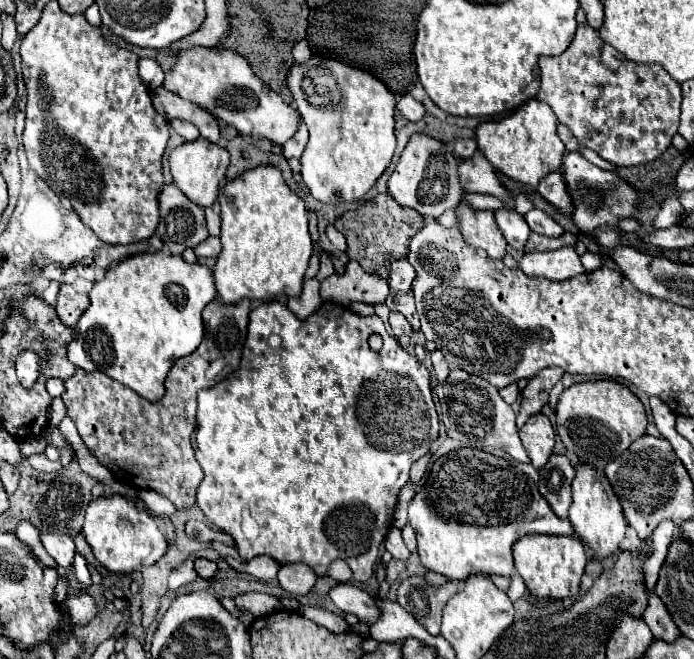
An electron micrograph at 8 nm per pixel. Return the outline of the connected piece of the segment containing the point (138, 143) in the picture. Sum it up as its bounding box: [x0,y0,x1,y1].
[20,2,168,244]

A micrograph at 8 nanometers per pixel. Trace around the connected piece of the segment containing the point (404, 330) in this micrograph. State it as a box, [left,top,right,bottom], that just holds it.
[389,312,412,338]

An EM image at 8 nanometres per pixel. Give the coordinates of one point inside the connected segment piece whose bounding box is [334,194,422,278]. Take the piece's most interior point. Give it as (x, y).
(379, 230)

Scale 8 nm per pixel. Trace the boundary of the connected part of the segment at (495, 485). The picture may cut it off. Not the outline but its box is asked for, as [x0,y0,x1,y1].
[408,448,574,580]

